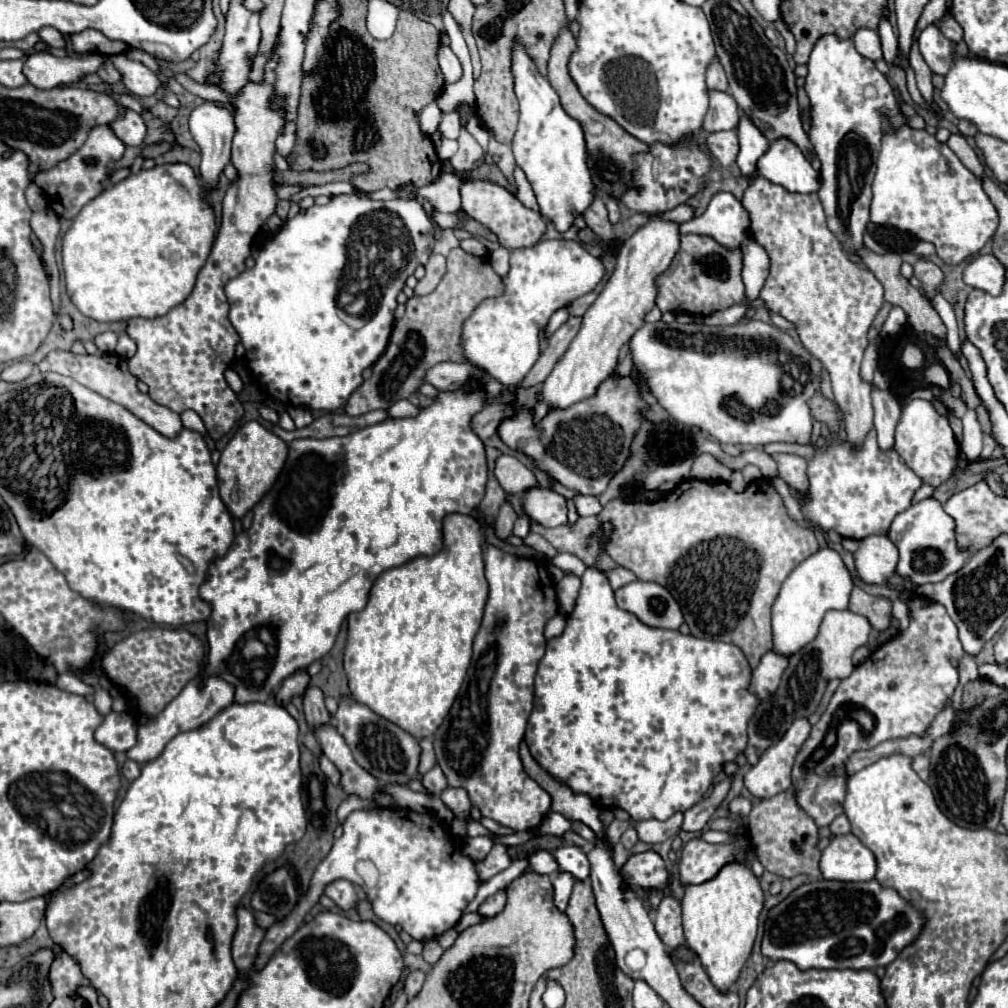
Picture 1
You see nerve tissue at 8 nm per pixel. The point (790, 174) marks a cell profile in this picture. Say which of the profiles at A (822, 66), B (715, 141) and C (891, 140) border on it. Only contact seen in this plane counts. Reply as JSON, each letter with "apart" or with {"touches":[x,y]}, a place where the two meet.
{"A":{"touches":[820,181]},"B":"apart","C":"apart"}

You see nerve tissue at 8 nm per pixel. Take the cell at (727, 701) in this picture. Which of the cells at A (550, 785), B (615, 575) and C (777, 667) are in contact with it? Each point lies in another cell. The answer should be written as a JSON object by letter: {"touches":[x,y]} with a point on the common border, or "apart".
{"A":{"touches":[556,779]},"B":{"touches":[608,581]},"C":{"touches":[750,686]}}

